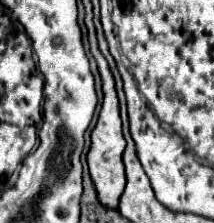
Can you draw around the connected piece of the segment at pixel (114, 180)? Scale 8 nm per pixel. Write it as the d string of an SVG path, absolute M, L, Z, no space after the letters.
M94 43L90 47L90 53L98 63L98 71L100 71L100 77L102 77L104 101L102 101L102 109L100 109L100 115L98 115L98 123L92 131L92 145L90 145L90 151L86 155L86 161L88 161L92 183L98 191L98 199L108 207L116 207L118 199L124 191L124 183L126 183L124 165L122 165L122 151L126 147L126 141L124 141L124 135L122 135L122 123L120 123L120 113L118 113L118 97L116 97L116 89L114 89L114 77L108 69L106 59L102 57L102 53L98 51L98 47Z

